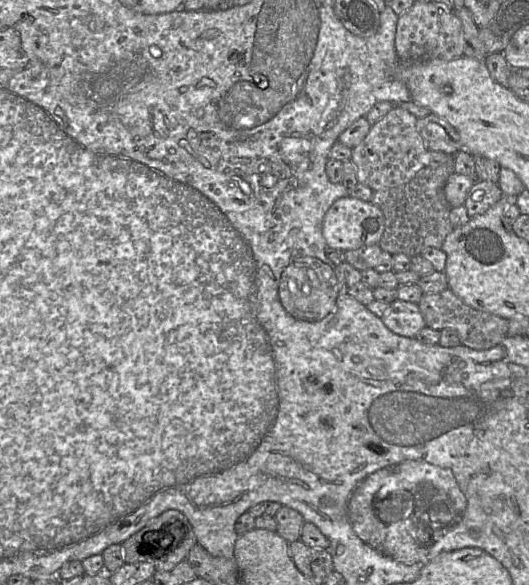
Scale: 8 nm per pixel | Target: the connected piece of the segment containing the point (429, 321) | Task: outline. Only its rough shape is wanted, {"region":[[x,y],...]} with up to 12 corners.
{"region":[[449,288],[423,293],[426,327],[455,331],[460,346],[495,347],[507,319],[473,309]]}

